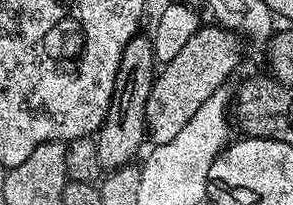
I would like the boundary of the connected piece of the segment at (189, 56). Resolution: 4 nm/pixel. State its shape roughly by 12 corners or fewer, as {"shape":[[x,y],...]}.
{"shape":[[204,24],[158,70],[147,141],[169,143],[226,83],[244,38]]}

